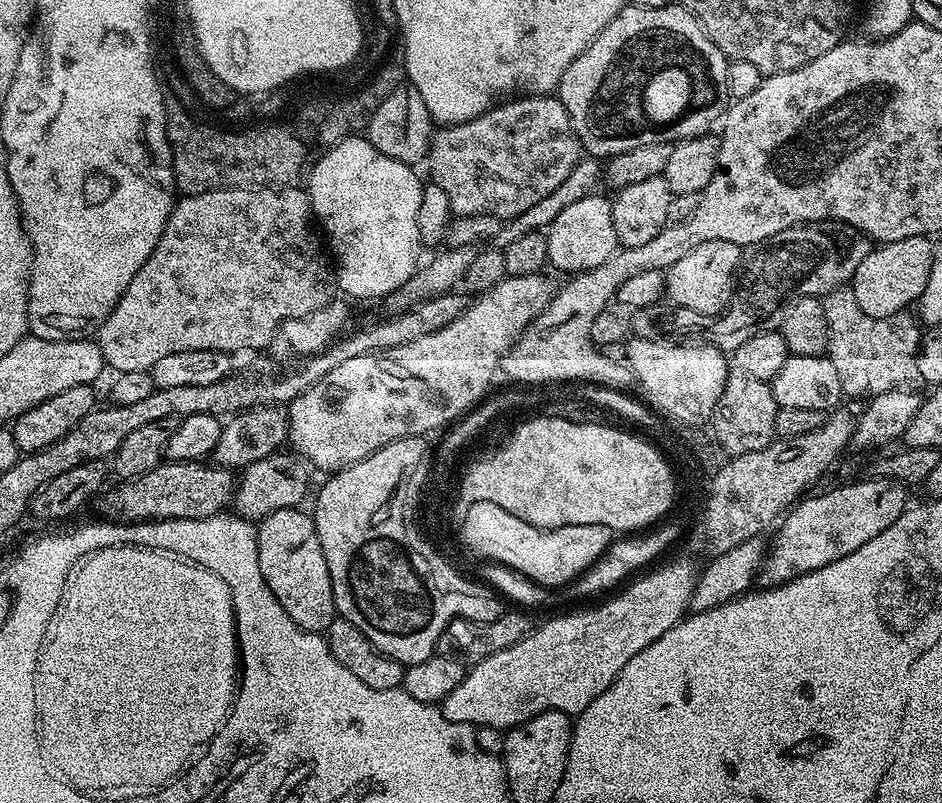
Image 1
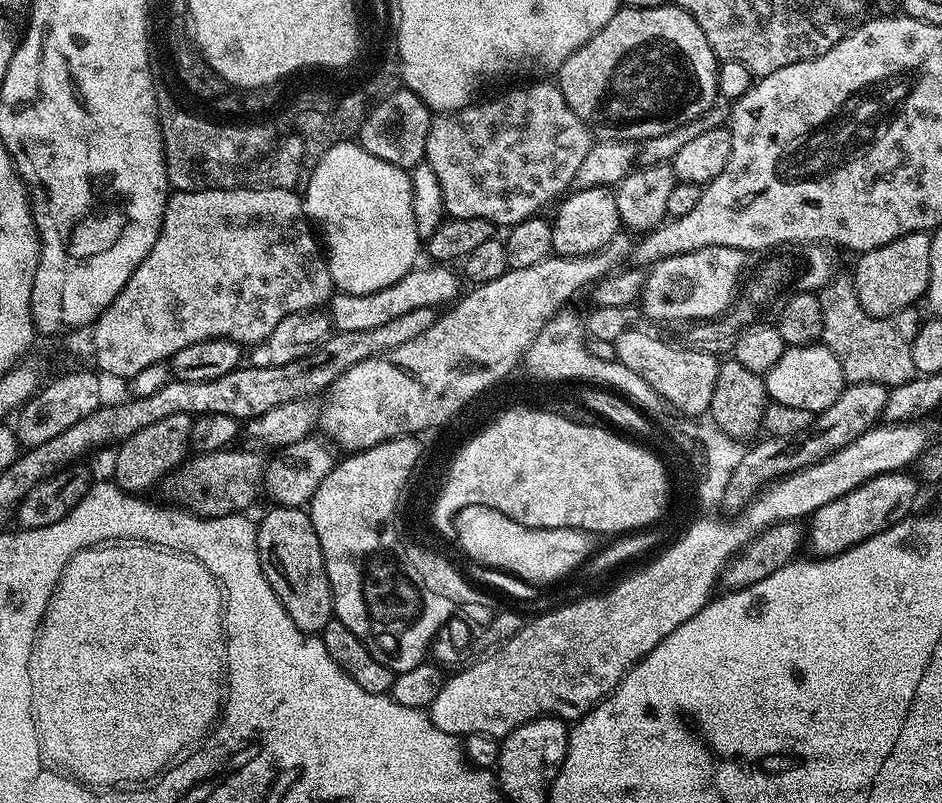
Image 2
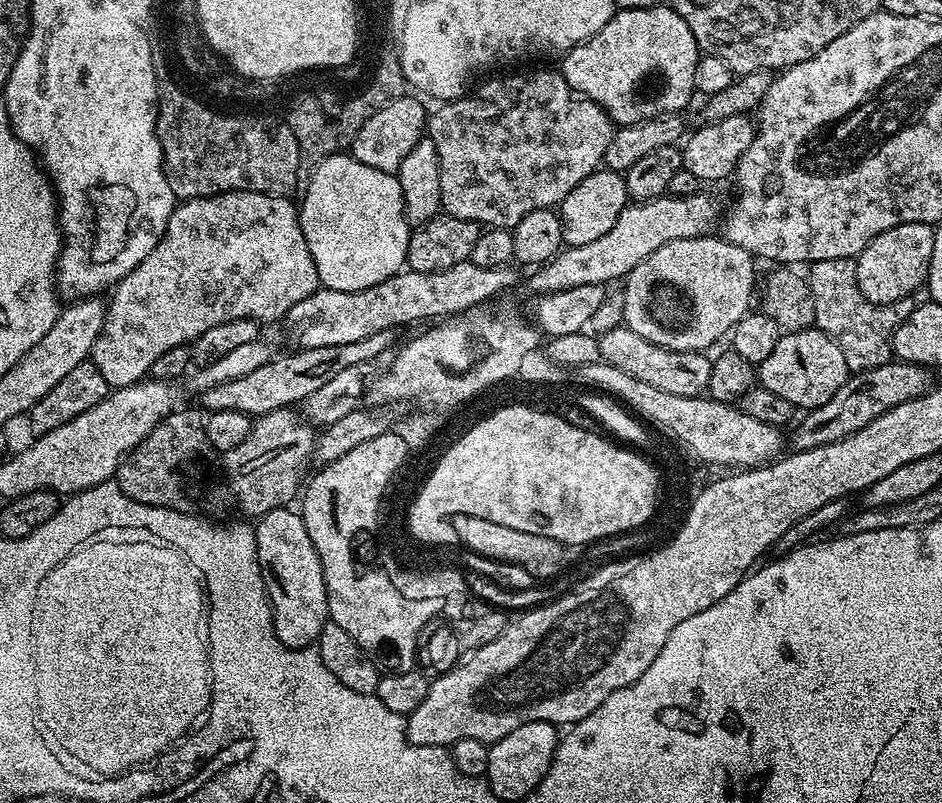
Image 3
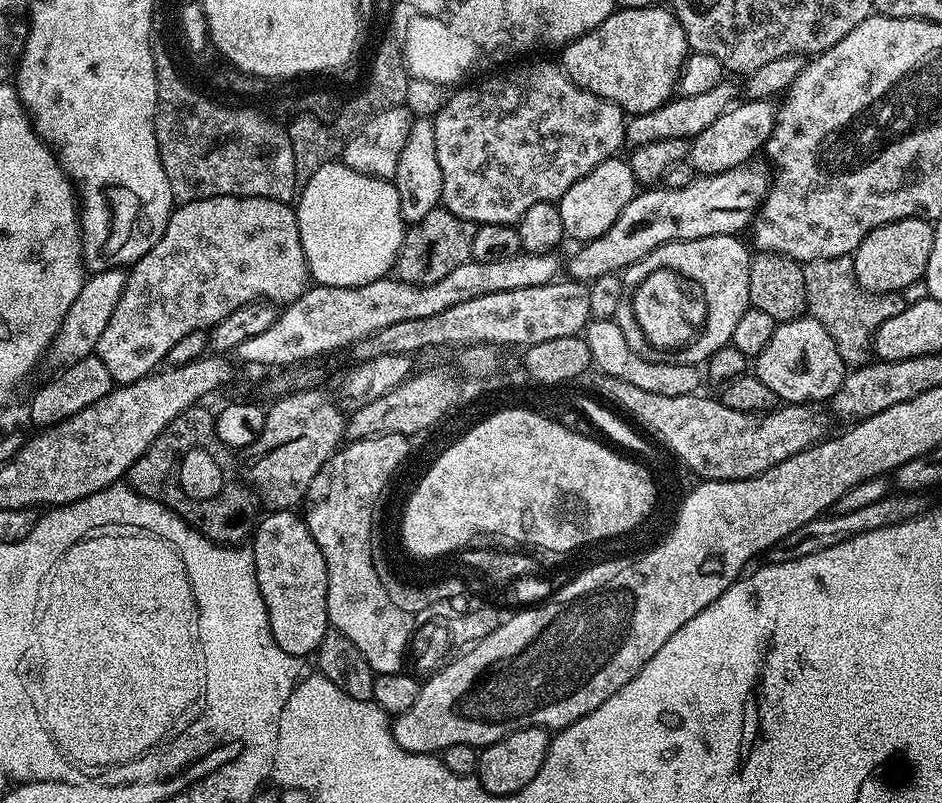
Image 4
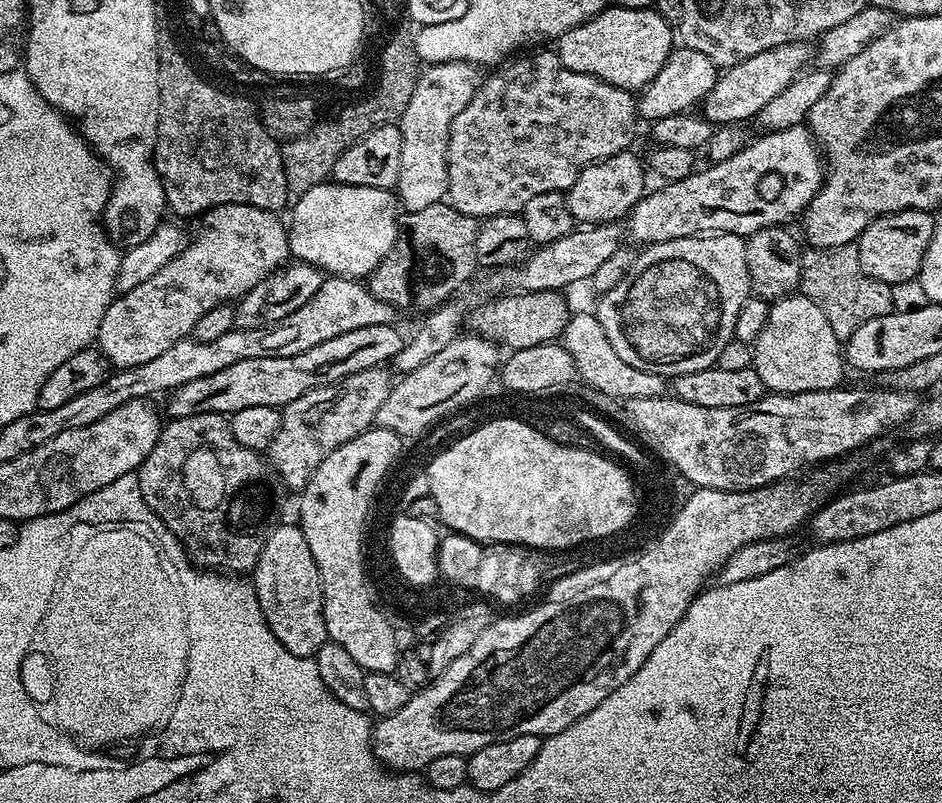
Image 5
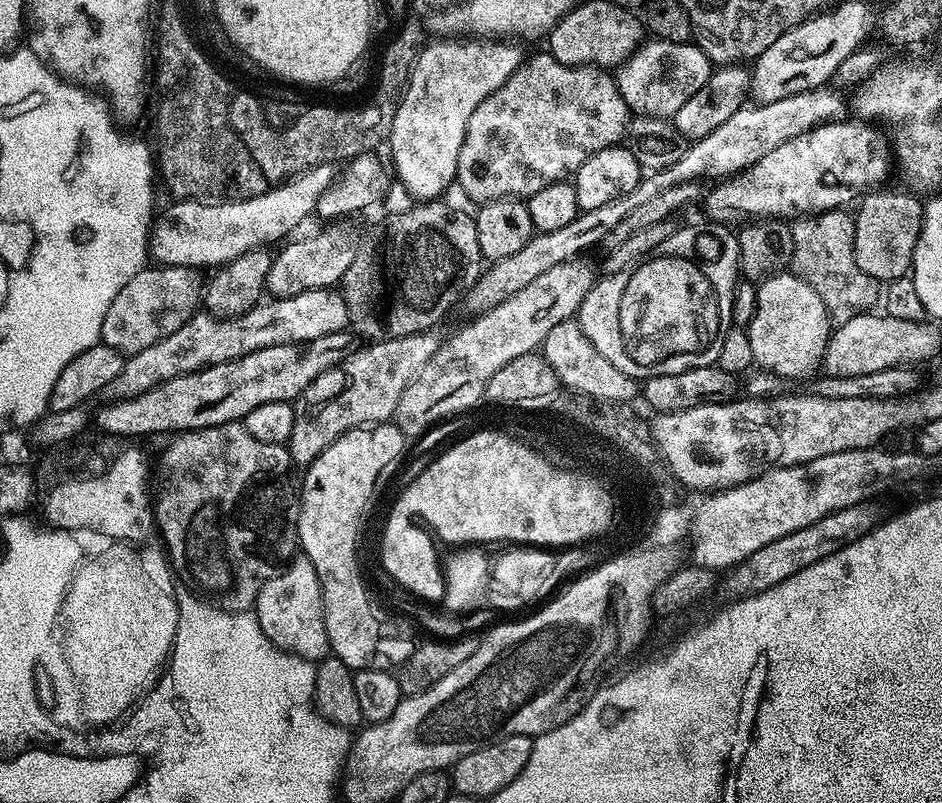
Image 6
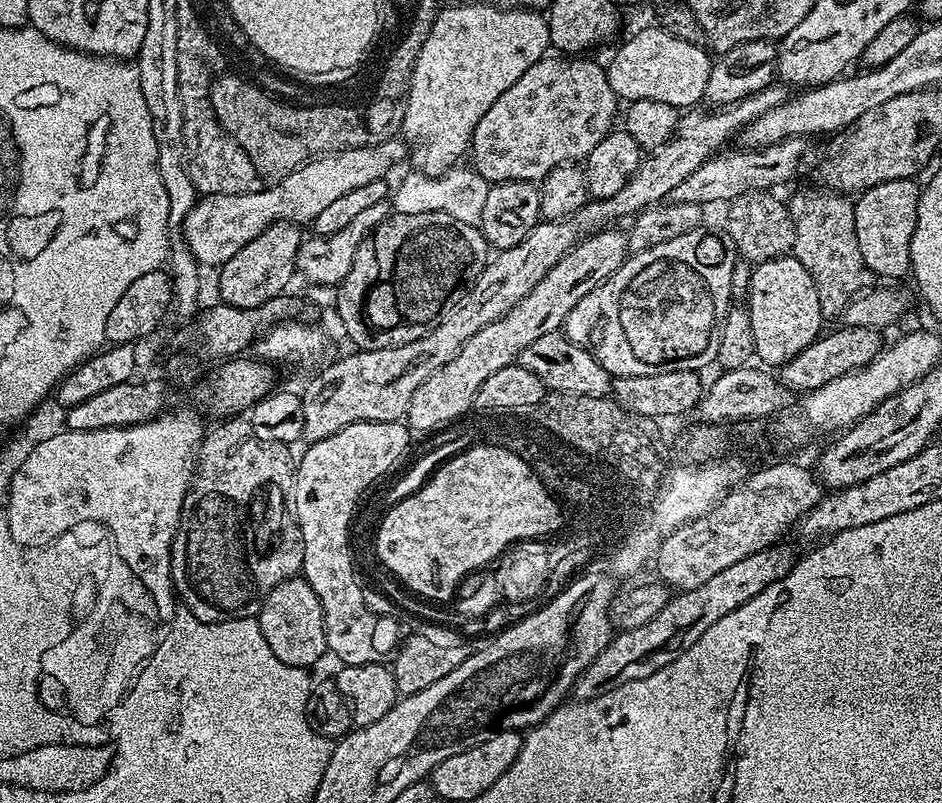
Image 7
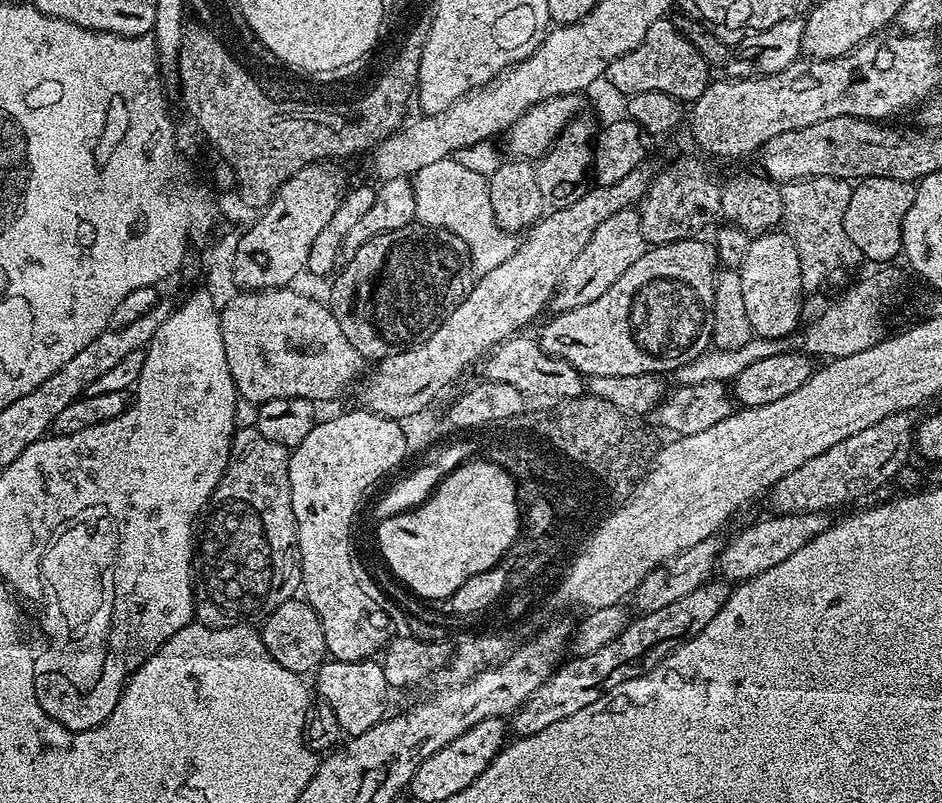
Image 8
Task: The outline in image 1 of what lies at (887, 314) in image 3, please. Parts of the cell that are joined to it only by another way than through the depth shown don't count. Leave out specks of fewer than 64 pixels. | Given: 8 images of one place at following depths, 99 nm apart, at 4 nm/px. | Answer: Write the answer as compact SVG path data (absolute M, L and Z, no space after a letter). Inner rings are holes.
M851 286L836 288L823 297L823 302L828 323L826 355L838 370L840 391L845 397L871 398L886 394L886 390L912 388L921 383L918 356L922 328L915 315L903 311L890 318L870 318L870 314L862 314Z

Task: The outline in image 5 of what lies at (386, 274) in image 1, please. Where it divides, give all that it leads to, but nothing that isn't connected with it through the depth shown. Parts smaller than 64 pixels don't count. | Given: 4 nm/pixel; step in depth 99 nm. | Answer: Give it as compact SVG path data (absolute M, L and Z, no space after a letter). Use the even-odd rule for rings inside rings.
M335 182L310 186L291 205L288 251L299 263L312 264L325 274L367 278L394 246L398 227L396 208L398 197L395 191L386 188Z

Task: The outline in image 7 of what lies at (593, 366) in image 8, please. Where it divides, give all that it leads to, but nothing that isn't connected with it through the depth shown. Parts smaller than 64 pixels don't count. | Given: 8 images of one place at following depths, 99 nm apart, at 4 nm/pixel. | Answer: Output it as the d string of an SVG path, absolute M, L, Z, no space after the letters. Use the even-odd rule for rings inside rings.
M699 226L690 230L689 233L681 234L678 238L673 238L669 241L662 242L661 245L654 246L652 249L647 249L645 252L637 252L629 255L625 260L624 265L619 268L616 273L610 278L606 278L598 285L594 290L590 290L590 294L586 294L586 298L582 298L582 302L578 302L578 306L574 306L574 310L570 310L570 314L564 319L563 333L569 340L573 340L578 346L582 346L587 352L589 352L595 360L598 361L608 371L609 376L615 378L618 376L629 376L630 374L666 374L666 370L694 370L700 372L704 370L704 367L709 363L710 365L715 361L718 354L718 338L720 337L720 331L722 330L722 322L726 318L728 309L733 307L732 295L730 294L730 274L734 274L734 266L738 259L738 253L734 242L728 237L727 231L720 230L720 232L711 232L706 226ZM654 258L658 258L658 262L664 260L670 260L674 274L694 274L694 276L700 276L702 278L702 290L698 290L698 300L700 304L668 304L668 298L664 298L662 302L662 294L652 296L648 292L654 292L652 288L648 290L648 276L640 278L638 282L638 276L634 276L638 270L644 270L646 264L654 264ZM628 284L634 284L634 290L624 290L624 286ZM632 292L638 292L638 294L632 294ZM628 298L628 300L626 300ZM636 298L636 300L634 300ZM628 302L628 304L626 304ZM644 302L644 306L642 306ZM626 306L632 306L632 310L626 310ZM636 308L640 310L640 318L644 318L642 326L636 324L634 318L622 318L622 316L628 316L628 312L636 312ZM664 308L664 312L662 312ZM684 308L684 310L682 310ZM664 316L664 324L660 324ZM624 326L624 330L628 332L630 336L630 348L628 348L628 342L626 342L626 336L624 336L624 330L620 328ZM640 326L640 328L638 328ZM664 328L664 330L662 330ZM680 330L680 338L676 338L676 332ZM636 334L640 334L640 340L646 336L646 334L652 334L652 342L660 344L658 348L662 348L664 344L664 352L670 354L670 356L640 356L642 358L642 366L638 360L634 360L634 350L636 350ZM658 336L666 336L666 338L656 338Z

